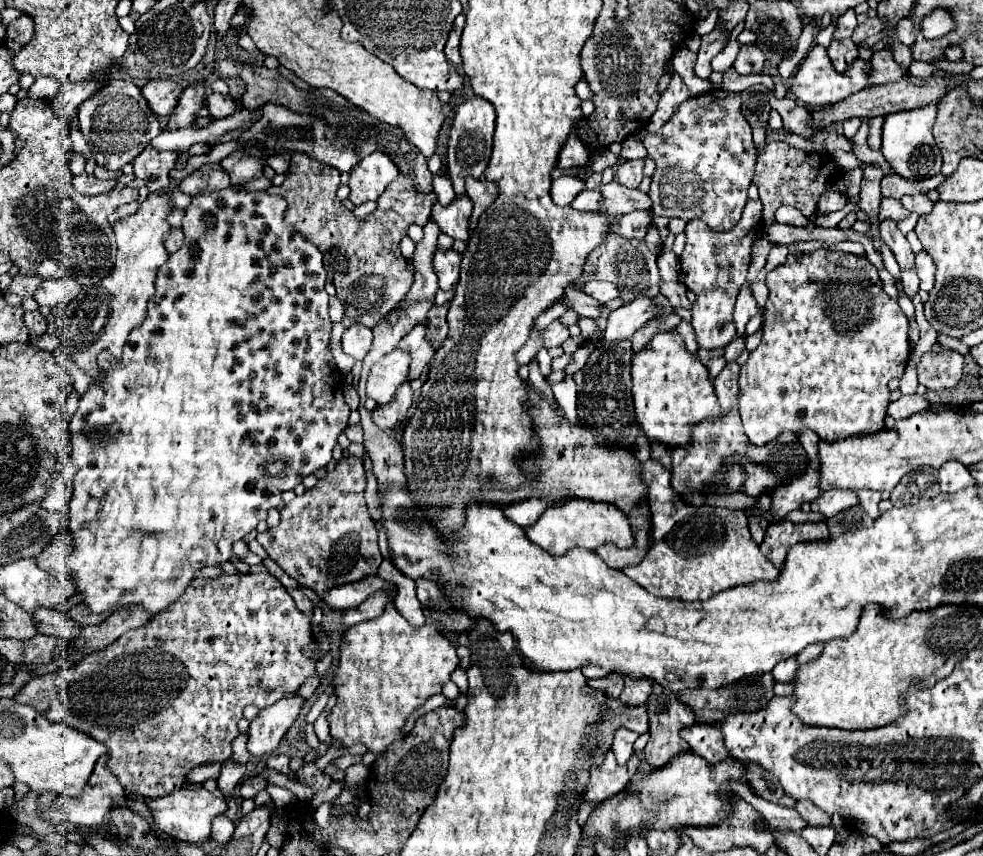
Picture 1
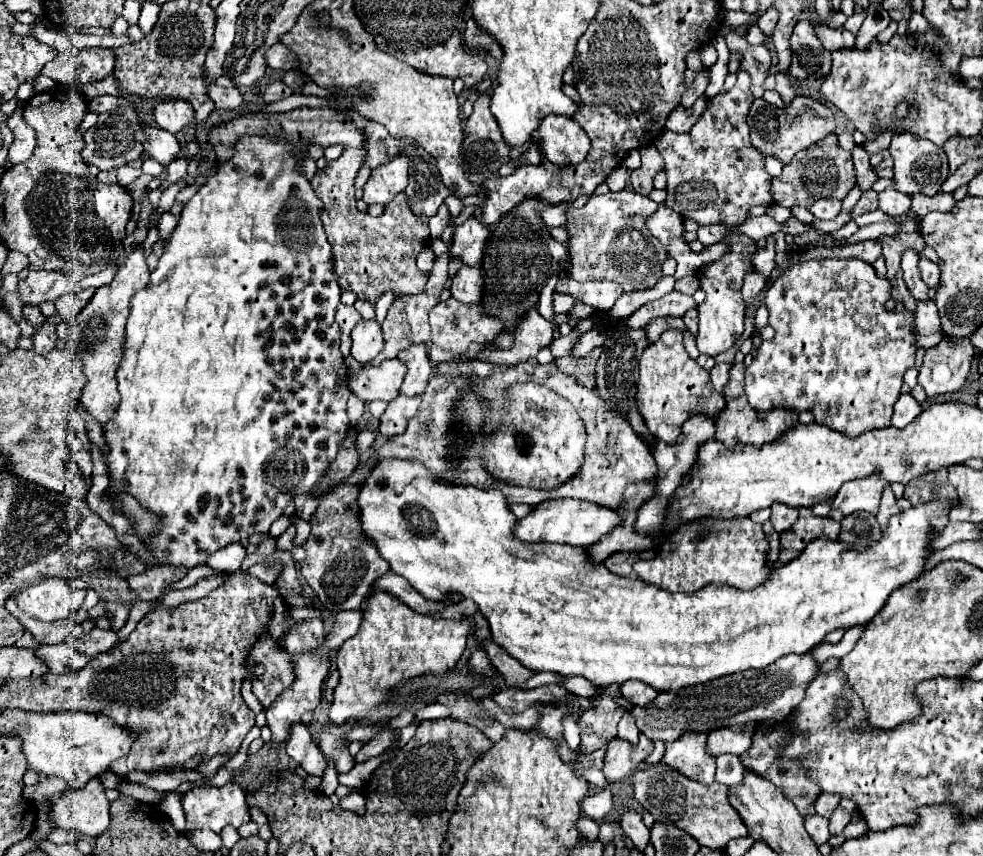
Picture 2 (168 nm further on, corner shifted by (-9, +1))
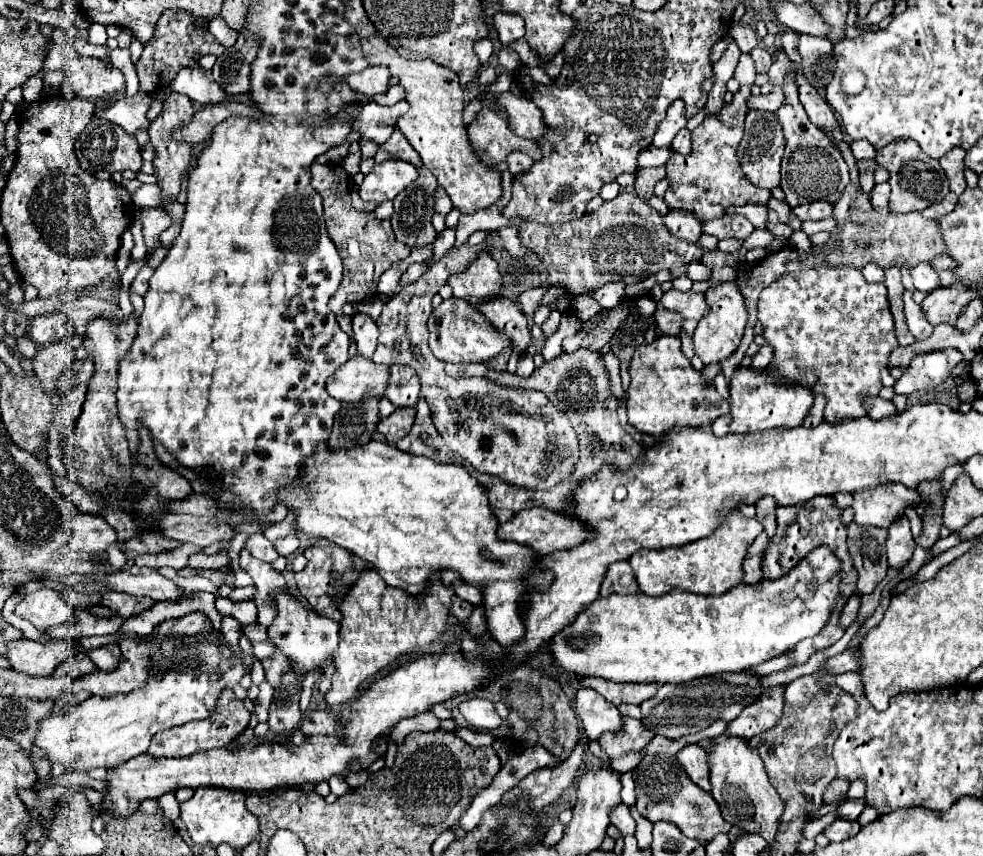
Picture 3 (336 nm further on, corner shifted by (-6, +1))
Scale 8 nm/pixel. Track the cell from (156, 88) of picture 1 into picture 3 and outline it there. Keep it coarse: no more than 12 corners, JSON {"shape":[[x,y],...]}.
{"shape":[[185,94],[163,104],[149,132],[163,202],[177,198],[193,146],[173,132],[195,110]]}

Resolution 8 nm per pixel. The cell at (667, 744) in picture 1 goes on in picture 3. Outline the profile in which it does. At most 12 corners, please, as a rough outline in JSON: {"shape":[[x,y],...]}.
{"shape":[[687,744],[675,758],[687,776],[711,790],[707,750]]}

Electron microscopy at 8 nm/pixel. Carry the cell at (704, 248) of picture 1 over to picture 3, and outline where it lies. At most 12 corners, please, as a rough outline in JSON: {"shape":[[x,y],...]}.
{"shape":[[735,280],[705,292],[709,312],[695,328],[705,364],[737,350],[747,310]]}

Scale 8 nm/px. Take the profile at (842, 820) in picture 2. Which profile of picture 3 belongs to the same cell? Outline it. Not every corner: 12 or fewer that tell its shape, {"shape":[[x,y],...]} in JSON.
{"shape":[[845,800],[835,812],[841,820],[857,820],[865,800]]}

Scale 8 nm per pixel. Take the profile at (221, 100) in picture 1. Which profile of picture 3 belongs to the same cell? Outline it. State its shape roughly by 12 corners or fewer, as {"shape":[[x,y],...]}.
{"shape":[[181,70],[169,86],[203,106],[219,104],[225,90],[209,70]]}

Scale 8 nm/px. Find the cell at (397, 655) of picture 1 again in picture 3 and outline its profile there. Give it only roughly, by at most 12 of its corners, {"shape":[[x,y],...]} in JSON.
{"shape":[[359,576],[341,604],[337,708],[407,652],[449,630],[441,576],[417,602]]}

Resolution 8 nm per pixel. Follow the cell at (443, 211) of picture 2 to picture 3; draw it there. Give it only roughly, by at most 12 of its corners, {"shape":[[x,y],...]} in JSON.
{"shape":[[443,188],[435,192],[435,212],[447,214],[451,204]]}

